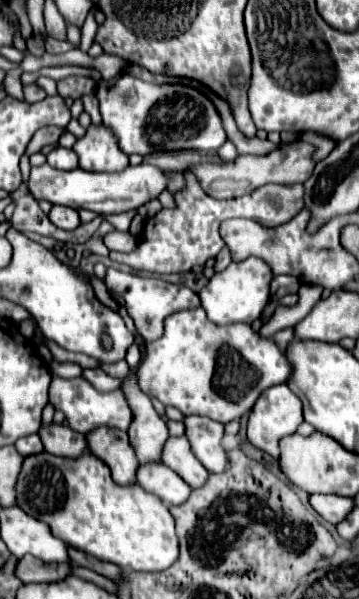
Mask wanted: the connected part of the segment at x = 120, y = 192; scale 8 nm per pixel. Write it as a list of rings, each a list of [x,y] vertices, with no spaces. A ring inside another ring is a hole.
[[[146,162],[138,166],[126,166],[122,172],[88,172],[82,168],[56,170],[50,164],[42,164],[32,166],[28,188],[34,194],[34,198],[44,198],[52,204],[70,206],[74,210],[86,208],[98,214],[120,214],[136,210],[152,198],[158,198],[160,192],[168,188],[168,182],[170,178],[158,166]]]

